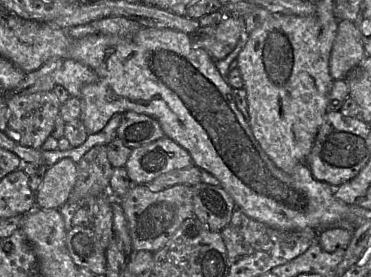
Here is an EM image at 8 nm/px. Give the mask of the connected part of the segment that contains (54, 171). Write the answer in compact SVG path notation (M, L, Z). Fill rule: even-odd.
M63 158L49 166L35 192L36 207L59 209L67 202L76 180L77 164L70 158Z

